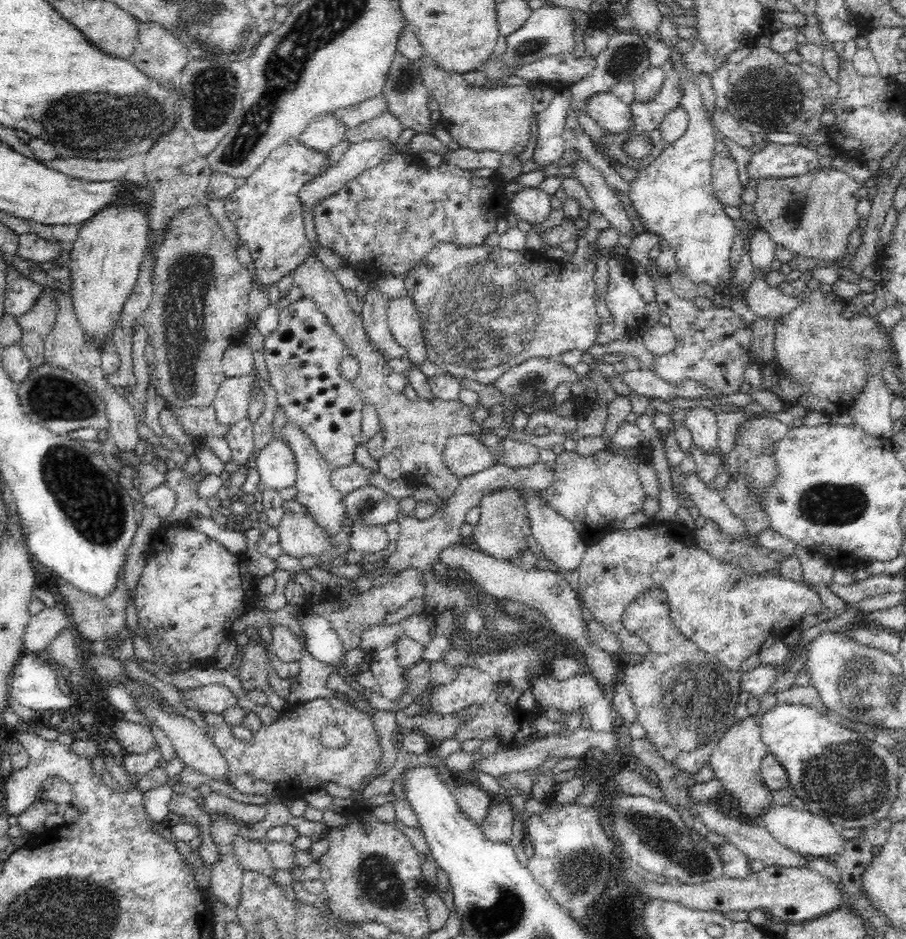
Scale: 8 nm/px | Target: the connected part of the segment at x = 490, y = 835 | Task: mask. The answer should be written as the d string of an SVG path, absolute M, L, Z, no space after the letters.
M504 795L496 798L482 824L482 831L484 831L486 839L494 841L494 843L510 842L513 820L514 810L510 799Z

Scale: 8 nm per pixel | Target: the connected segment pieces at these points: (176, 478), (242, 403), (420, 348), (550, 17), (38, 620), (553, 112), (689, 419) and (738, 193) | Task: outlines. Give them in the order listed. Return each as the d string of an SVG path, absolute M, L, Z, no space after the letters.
M162 469L165 472L165 485L171 488L177 496L174 510L161 520L161 525L178 527L187 521L193 512L198 512L200 517L210 517L212 507L208 499L198 491L198 477L190 476L183 469Z
M252 371L246 376L226 376L212 404L220 424L231 427L247 416L250 391L257 384L255 374L256 371Z
M407 294L405 297L389 300L387 319L394 339L406 349L406 357L418 366L428 360L422 321L412 297Z
M546 5L538 9L532 10L530 16L528 17L528 20L526 20L526 22L518 30L516 30L516 32L513 32L512 34L510 34L510 36L506 37L507 48L505 52L498 57L493 55L492 58L490 58L490 60L488 60L482 67L477 68L478 72L482 72L487 75L488 81L489 81L486 85L482 87L477 86L477 88L482 88L483 90L494 90L494 88L500 88L502 83L502 78L509 78L512 76L516 76L516 70L518 70L518 67L520 66L526 66L526 64L532 64L532 62L535 62L536 60L539 60L548 56L559 56L559 55L564 55L567 53L578 52L578 50L576 50L576 44L578 44L578 40L576 40L576 36L574 35L574 30L576 30L576 25L574 25L574 19L572 19L572 12L574 12L574 9L570 7L562 7L562 6L555 6L555 5L553 6Z
M58 602L53 608L44 608L30 617L24 629L23 648L38 654L47 648L62 627L70 626L73 626L73 619L67 606Z
M571 88L556 91L550 106L539 113L537 147L532 160L539 164L540 170L562 158L567 141L562 139L568 112L573 109Z
M706 407L685 410L684 425L690 429L693 444L704 454L720 454L716 416Z
M729 157L712 158L711 182L713 194L724 206L739 207L742 203L743 186L740 183L740 174L736 161Z

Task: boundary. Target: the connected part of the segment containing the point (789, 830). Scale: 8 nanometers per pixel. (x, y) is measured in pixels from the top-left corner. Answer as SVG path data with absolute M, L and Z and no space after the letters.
M789 804L786 806L770 806L759 823L780 843L804 856L818 858L839 853L843 849L843 837L840 828L828 819L817 816L805 810L795 810Z

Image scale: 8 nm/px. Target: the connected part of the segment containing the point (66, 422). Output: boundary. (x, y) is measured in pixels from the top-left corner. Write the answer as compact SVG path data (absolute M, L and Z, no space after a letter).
M44 362L33 367L28 376L16 387L22 410L30 420L57 435L66 435L78 428L108 429L106 401L88 382L66 368L53 367Z

